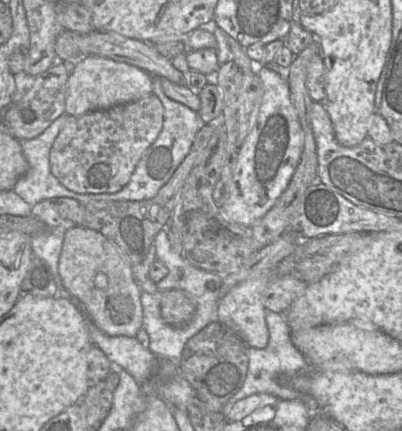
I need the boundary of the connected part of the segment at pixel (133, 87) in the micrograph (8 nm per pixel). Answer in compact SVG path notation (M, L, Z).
M89 55L75 65L67 82L66 114L82 116L86 113L108 109L116 105L137 101L153 94L154 77L133 65L106 57Z

